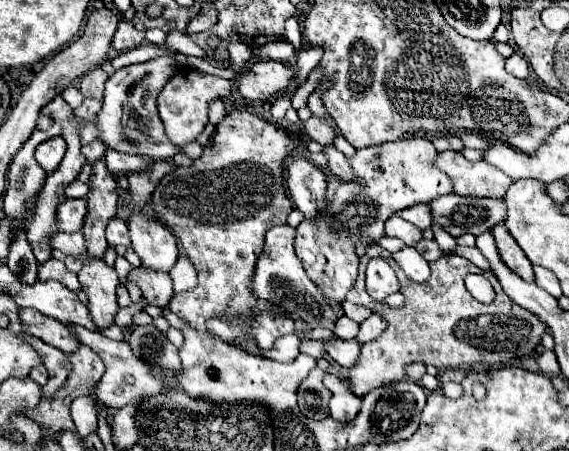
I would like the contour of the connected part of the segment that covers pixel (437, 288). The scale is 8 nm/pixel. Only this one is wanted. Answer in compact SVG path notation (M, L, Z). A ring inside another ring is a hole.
M371 245L361 257L359 277L355 287L347 293L347 301L369 307L371 313L379 313L387 321L387 329L375 341L361 345L359 365L353 371L349 371L351 389L359 397L363 397L363 393L373 391L375 387L409 379L405 367L411 363L435 365L437 369L459 369L477 363L495 365L531 355L541 341L541 333L545 331L545 325L533 313L521 309L515 301L509 301L509 297L505 297L505 291L501 289L497 277L493 277L491 271L483 271L475 267L469 259L459 257L455 253L447 253L441 259L433 261L429 281L415 283L409 281L409 277L405 277L405 273L395 263L389 251L385 251L381 245ZM371 257L383 257L395 269L401 281L401 291L405 295L403 307L393 309L387 303L373 301L367 295L365 267ZM467 273L479 273L491 281L497 293L493 303L485 305L469 295L469 291L463 285L463 277Z

